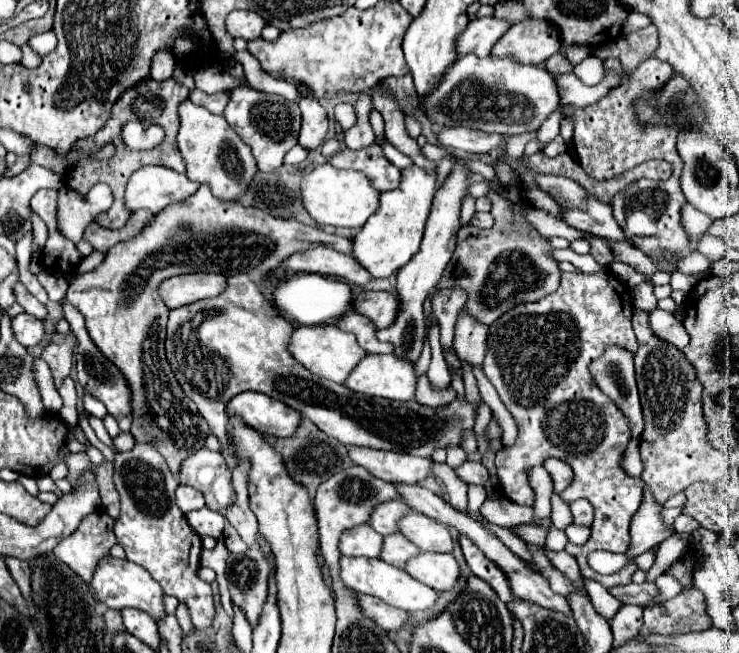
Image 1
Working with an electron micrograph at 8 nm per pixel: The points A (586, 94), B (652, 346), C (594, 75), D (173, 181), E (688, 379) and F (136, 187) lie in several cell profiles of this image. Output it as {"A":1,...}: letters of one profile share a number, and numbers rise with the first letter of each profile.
{"A":1,"B":2,"C":3,"D":4,"E":2,"F":4}

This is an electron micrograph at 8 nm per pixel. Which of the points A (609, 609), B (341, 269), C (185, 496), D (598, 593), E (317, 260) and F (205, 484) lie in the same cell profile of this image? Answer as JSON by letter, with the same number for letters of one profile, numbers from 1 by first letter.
{"A":1,"B":2,"C":3,"D":1,"E":2,"F":4}

